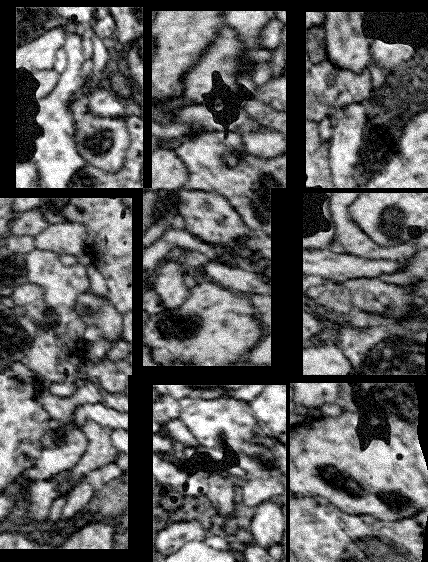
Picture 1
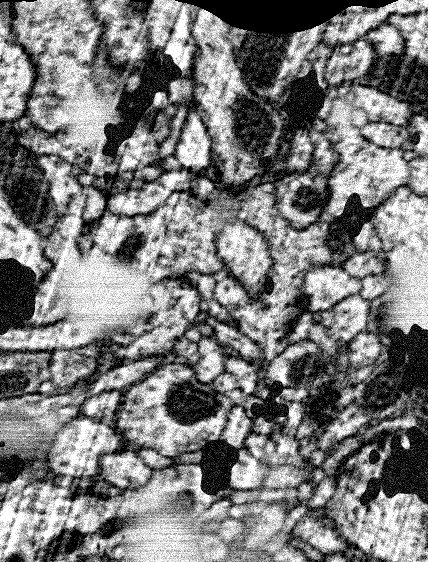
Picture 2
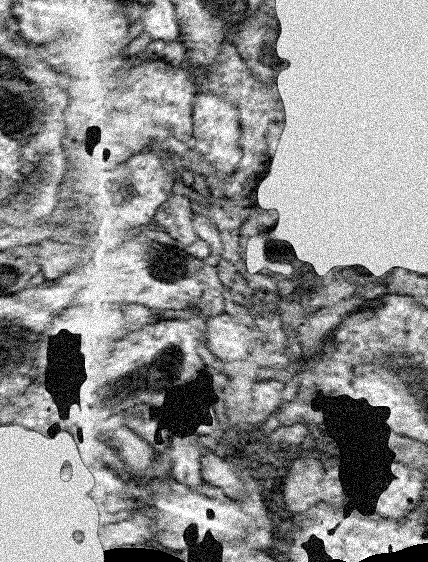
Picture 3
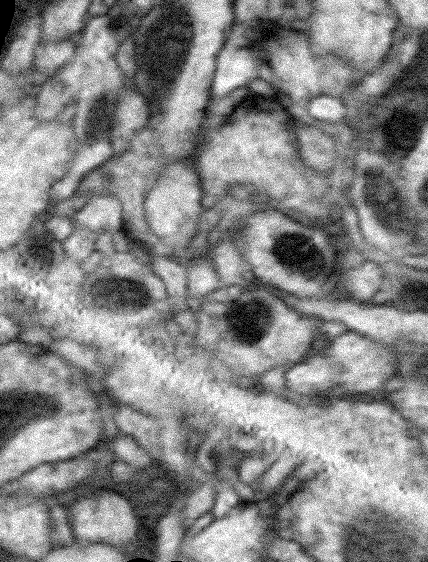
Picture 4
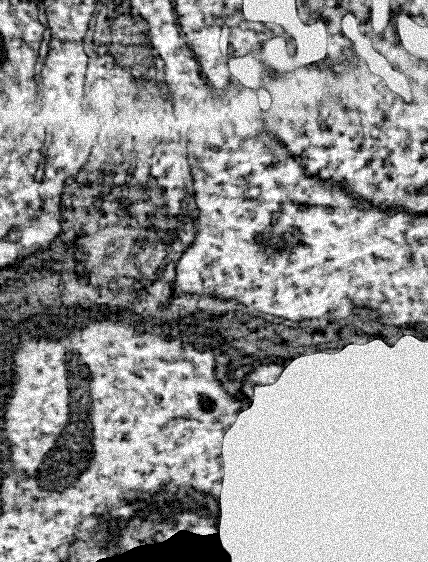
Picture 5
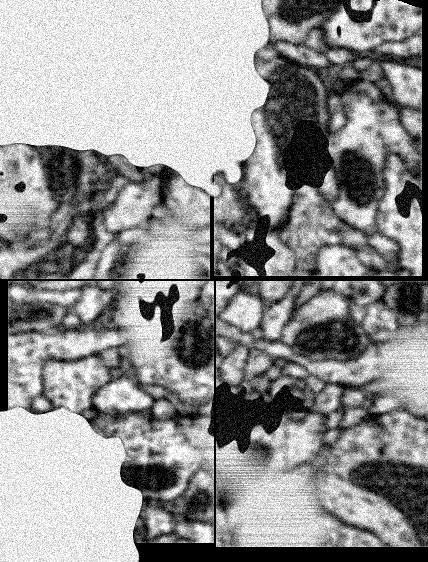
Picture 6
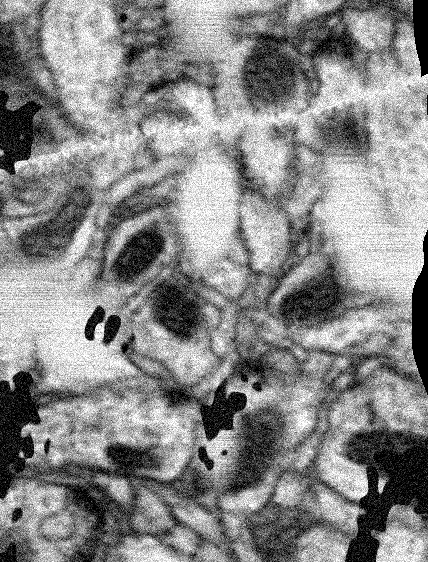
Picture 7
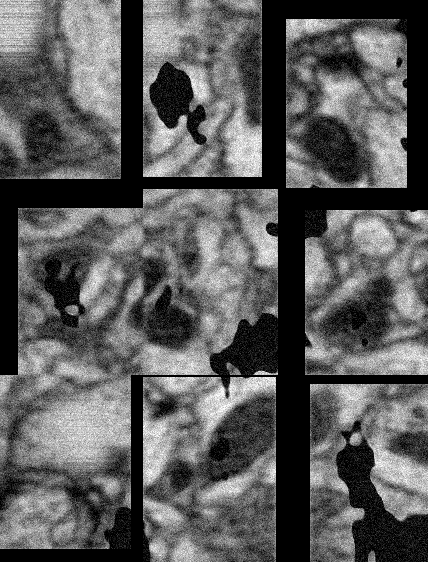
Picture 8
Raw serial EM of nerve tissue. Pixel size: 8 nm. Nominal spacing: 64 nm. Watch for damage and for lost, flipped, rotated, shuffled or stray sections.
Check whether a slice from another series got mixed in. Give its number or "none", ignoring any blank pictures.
5

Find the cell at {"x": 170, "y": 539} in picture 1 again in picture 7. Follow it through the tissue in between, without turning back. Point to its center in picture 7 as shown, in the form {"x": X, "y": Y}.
{"x": 190, "y": 514}

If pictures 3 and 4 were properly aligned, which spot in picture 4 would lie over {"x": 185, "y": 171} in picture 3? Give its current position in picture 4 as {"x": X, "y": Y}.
{"x": 216, "y": 230}

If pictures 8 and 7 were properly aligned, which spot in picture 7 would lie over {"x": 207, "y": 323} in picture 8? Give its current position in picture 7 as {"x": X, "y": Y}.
{"x": 206, "y": 315}

